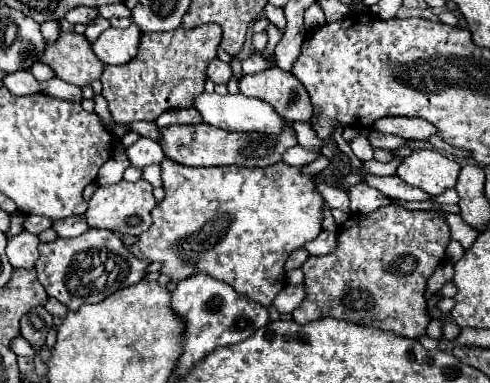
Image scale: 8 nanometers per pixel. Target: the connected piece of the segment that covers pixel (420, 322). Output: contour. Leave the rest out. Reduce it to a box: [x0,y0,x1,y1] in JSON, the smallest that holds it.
[293,204,451,338]

